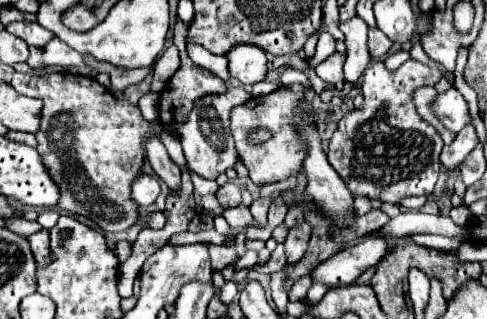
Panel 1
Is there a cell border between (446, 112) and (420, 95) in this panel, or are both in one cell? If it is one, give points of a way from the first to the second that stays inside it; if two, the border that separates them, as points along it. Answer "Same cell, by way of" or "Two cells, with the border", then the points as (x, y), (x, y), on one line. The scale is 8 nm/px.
Two cells, with the border (439, 94), (436, 101), (433, 103), (433, 109), (435, 110), (435, 114), (437, 115), (438, 120), (446, 128), (448, 128), (454, 134), (457, 134)

